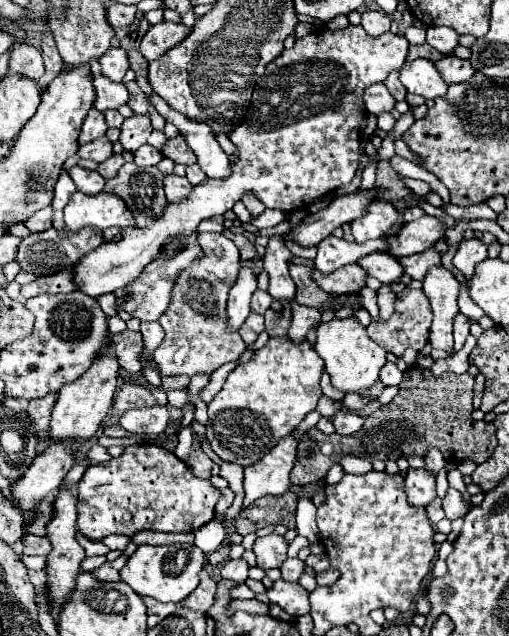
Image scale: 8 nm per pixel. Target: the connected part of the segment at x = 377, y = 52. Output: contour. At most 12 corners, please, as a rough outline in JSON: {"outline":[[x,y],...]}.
{"outline":[[317,28],[267,64],[205,178],[73,264],[91,298],[245,192],[295,212],[357,172],[363,90],[401,34]]}

